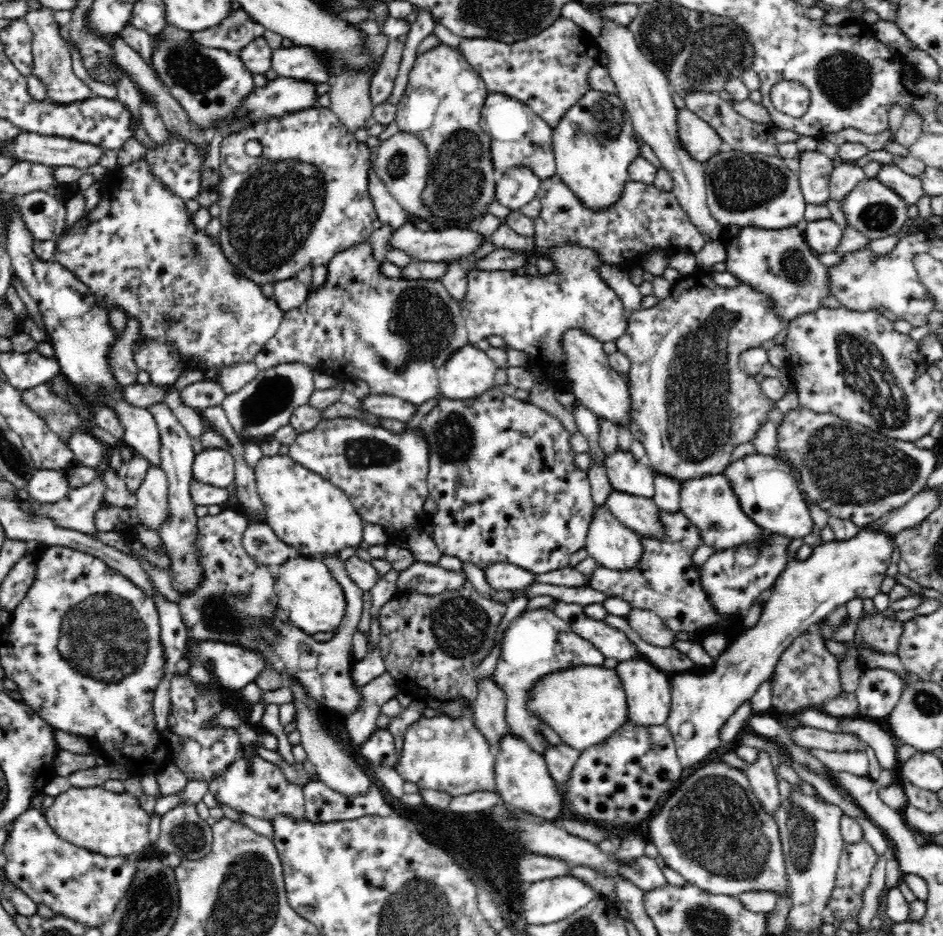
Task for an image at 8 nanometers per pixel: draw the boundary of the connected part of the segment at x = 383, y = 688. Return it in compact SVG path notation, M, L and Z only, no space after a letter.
M388 673L377 676L363 686L357 686L357 690L362 695L360 704L350 712L350 715L342 718L347 723L347 730L353 742L361 745L376 730L376 718L381 713L381 706L390 698L394 698L400 690Z

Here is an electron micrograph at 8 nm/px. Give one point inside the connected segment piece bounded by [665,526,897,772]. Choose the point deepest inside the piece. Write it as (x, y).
(806, 591)

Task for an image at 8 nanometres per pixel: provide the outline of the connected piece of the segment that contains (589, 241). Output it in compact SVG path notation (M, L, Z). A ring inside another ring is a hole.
M554 173L540 180L536 197L540 200L541 210L533 219L533 237L539 252L564 245L578 245L596 251L606 267L617 264L626 268L626 262L634 258L632 252L644 250L644 254L648 254L650 251L666 248L686 248L695 255L706 243L704 235L690 222L686 211L680 207L673 191L662 190L654 184L629 179L614 205L594 211L584 205L557 173Z

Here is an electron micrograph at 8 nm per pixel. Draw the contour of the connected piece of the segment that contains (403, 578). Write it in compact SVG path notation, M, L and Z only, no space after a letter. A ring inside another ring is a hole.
M415 560L406 570L398 571L395 590L388 601L408 595L437 595L449 590L459 591L465 587L466 583L470 582L467 574L462 570L446 570L437 564L428 564L427 562Z

